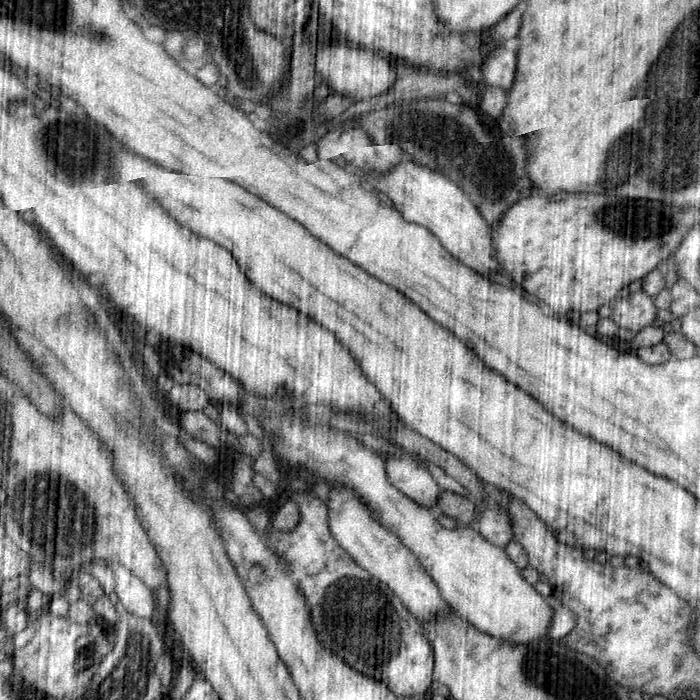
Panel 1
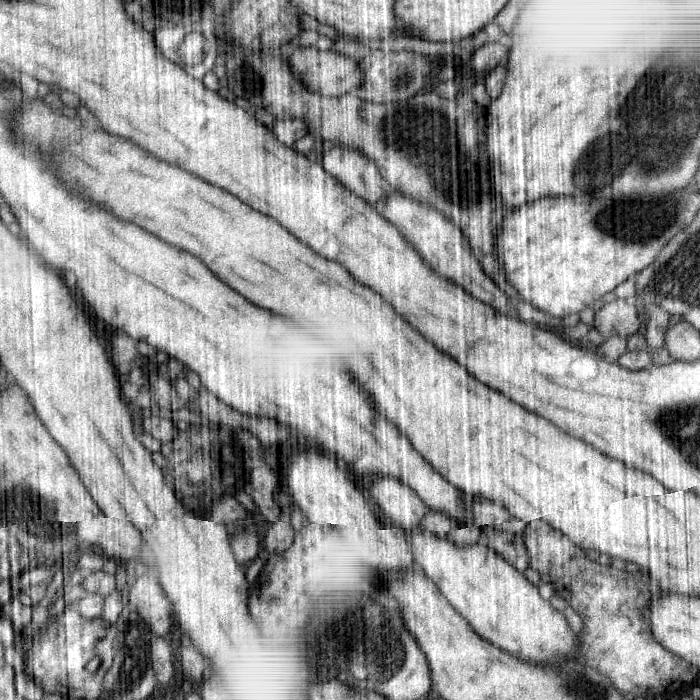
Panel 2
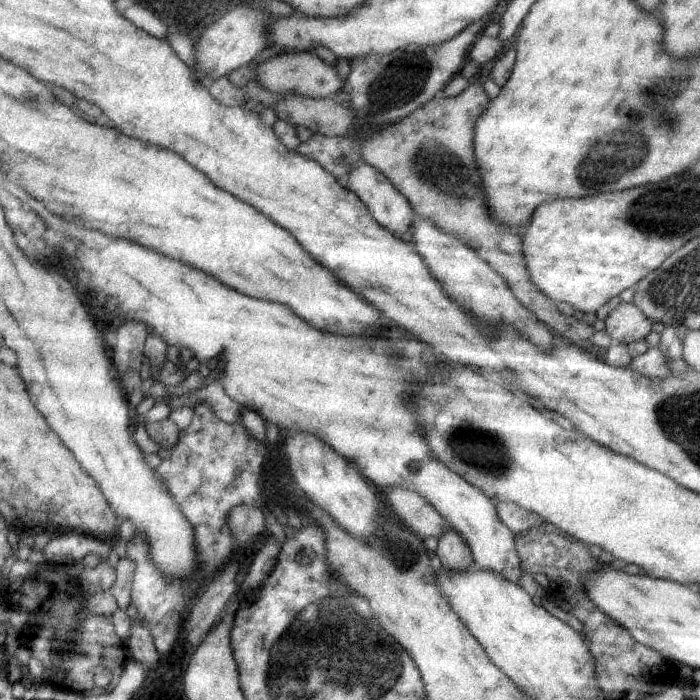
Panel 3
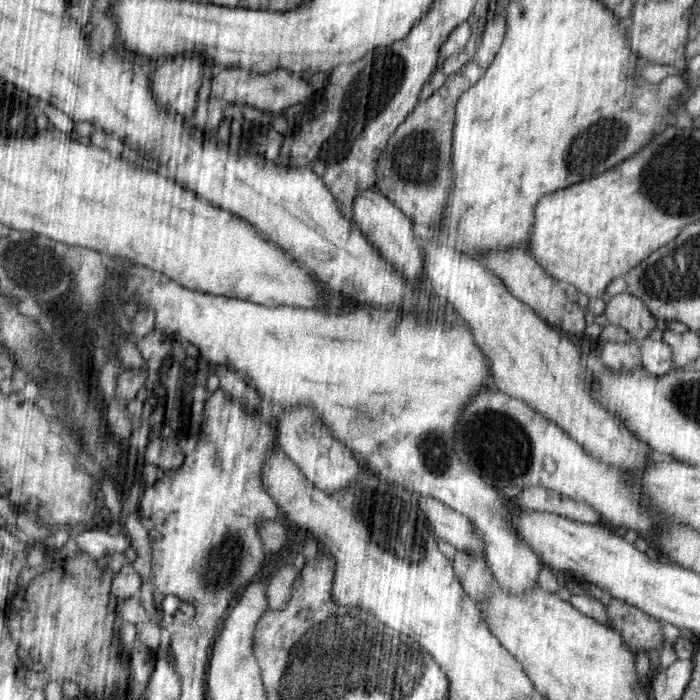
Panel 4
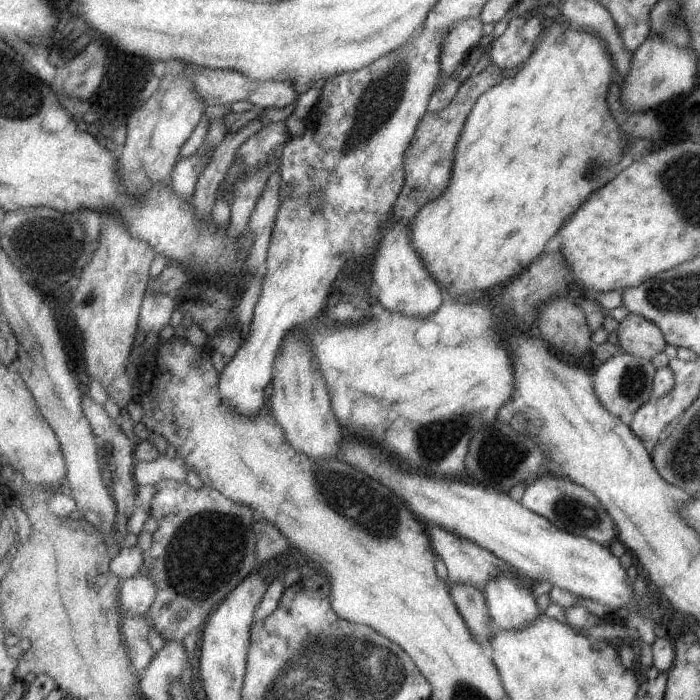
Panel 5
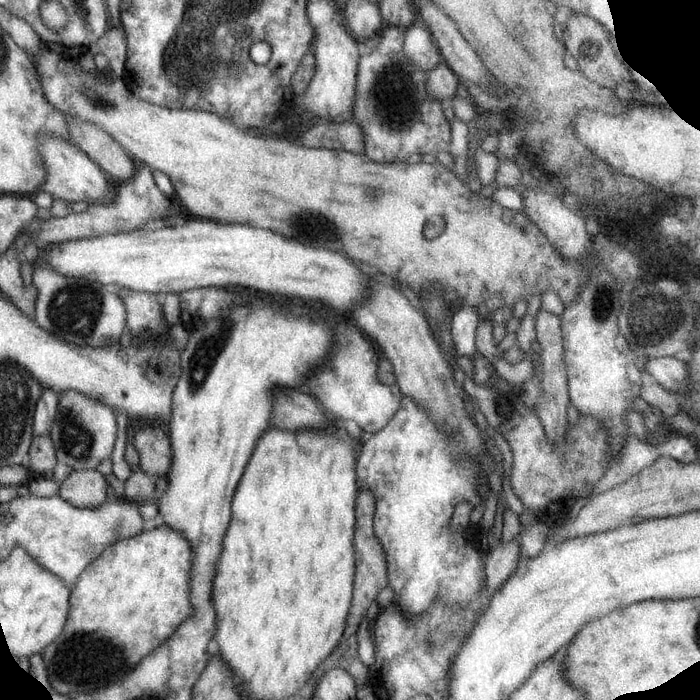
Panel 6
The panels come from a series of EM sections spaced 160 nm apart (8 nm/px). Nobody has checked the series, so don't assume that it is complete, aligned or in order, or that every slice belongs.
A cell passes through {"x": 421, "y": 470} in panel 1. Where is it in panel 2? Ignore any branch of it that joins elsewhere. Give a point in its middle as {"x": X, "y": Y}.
{"x": 399, "y": 504}

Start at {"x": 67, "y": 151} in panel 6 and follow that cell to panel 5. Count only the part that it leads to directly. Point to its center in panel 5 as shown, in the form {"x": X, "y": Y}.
{"x": 510, "y": 604}

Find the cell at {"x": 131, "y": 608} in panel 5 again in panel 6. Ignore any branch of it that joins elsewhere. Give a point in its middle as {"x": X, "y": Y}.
{"x": 417, "y": 47}

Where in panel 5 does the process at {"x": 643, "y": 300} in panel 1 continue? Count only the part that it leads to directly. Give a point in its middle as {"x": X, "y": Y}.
{"x": 638, "y": 337}

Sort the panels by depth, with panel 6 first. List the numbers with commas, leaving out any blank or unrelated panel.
6, 5, 4, 3, 2, 1

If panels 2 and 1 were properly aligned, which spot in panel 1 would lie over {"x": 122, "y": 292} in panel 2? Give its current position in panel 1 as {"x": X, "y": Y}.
{"x": 143, "y": 289}

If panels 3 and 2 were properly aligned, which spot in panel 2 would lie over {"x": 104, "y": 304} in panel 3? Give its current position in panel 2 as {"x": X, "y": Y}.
{"x": 94, "y": 305}

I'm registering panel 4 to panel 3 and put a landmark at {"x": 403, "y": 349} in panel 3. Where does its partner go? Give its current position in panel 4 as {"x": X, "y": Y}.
{"x": 403, "y": 346}

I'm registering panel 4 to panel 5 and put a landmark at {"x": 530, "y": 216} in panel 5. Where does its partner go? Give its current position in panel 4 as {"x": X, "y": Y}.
{"x": 522, "y": 206}

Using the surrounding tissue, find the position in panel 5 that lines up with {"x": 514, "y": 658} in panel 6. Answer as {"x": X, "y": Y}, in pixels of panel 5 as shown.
{"x": 341, "y": 1}

